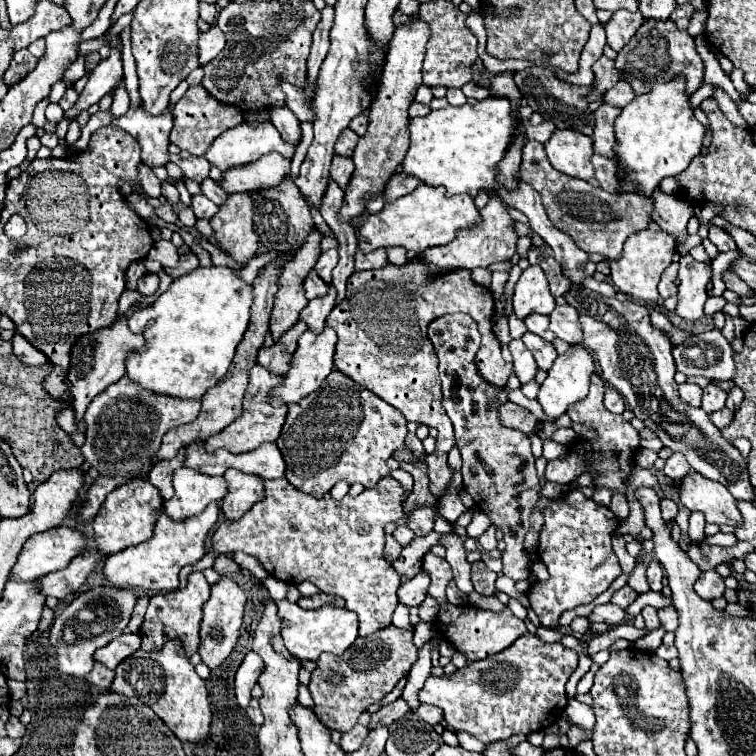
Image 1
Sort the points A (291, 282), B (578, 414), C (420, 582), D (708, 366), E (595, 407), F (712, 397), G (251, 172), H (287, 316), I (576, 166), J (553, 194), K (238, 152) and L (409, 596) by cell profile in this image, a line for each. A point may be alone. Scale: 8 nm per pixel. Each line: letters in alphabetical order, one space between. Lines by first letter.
A H
B E
C L
D
F
G
I
J
K

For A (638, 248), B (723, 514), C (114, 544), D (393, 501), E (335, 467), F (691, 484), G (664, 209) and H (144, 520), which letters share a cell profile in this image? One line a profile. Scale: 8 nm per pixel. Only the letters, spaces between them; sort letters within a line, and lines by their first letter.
A
B F
C H
D
E
G

